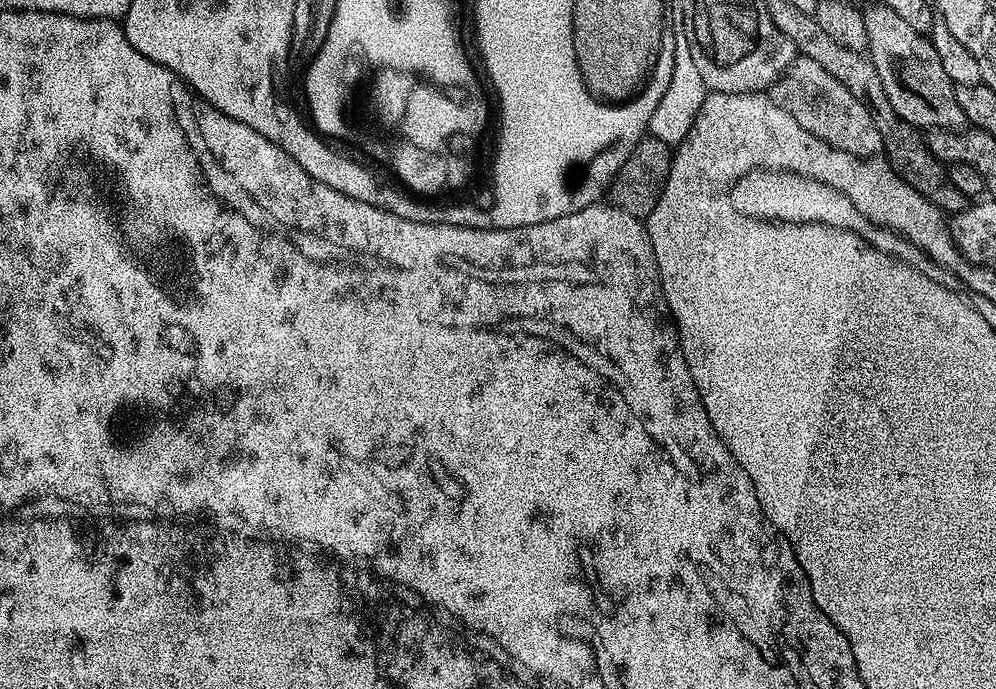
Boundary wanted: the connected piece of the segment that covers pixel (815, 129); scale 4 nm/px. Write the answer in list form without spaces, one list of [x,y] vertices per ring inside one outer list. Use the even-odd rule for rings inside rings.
[[[797,55],[783,76],[772,85],[770,95],[773,102],[782,106],[782,110],[802,126],[802,130],[810,130],[814,138],[826,142],[831,148],[865,158],[876,158],[883,153],[882,134],[878,134],[878,126],[874,126],[874,118],[870,118],[867,106],[854,98],[854,94],[826,70],[826,66],[818,66],[818,62],[809,56]]]

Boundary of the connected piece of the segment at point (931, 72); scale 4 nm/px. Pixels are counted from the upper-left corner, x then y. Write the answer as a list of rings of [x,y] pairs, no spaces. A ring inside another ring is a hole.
[[[882,2],[865,7],[863,14],[868,39],[866,52],[874,70],[878,70],[882,90],[886,98],[890,98],[890,106],[894,106],[894,114],[921,130],[941,128],[958,132],[967,129],[969,123],[966,114],[962,114],[962,106],[958,106],[956,85],[950,74],[946,74],[942,58],[938,58],[938,50],[934,50],[931,39],[914,30],[914,26],[909,26]]]

